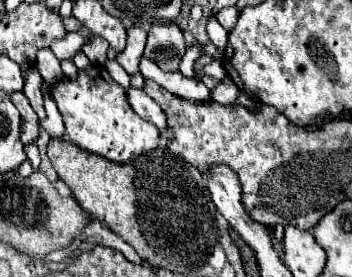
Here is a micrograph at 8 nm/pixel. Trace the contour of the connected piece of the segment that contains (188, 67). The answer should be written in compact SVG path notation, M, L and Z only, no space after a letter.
M196 43L190 49L187 49L183 58L181 59L179 71L185 76L192 78L194 76L194 56L201 56L202 49L201 44Z

